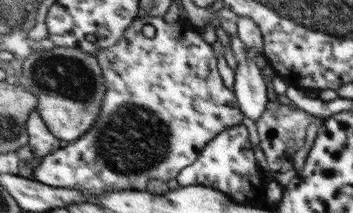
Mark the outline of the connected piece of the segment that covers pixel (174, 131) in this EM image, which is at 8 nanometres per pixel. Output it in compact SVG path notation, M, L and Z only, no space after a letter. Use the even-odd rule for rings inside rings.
M162 16L136 17L120 42L100 50L98 59L107 82L106 98L99 119L82 139L67 143L66 147L47 155L41 164L36 165L37 180L42 183L52 187L76 188L98 197L104 192L132 188L144 191L151 179L166 183L177 178L184 169L196 162L211 139L242 121L234 93L218 75L212 47L204 43L198 33L186 29L186 20L182 18L166 23ZM144 25L154 27L154 37L144 35Z

